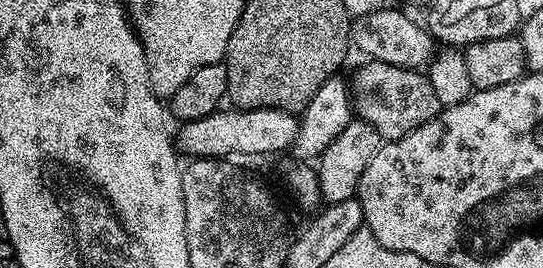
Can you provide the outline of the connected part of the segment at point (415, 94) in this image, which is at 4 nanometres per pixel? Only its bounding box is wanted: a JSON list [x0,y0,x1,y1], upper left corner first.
[351,58,442,141]

